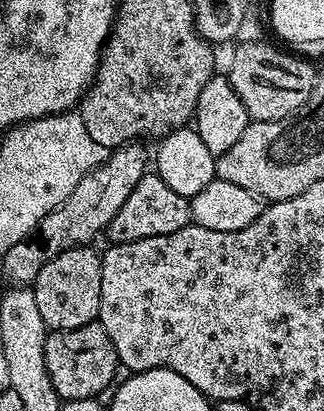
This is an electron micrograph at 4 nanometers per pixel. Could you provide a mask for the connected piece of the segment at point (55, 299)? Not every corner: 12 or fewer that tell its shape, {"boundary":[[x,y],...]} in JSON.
{"boundary":[[60,252],[32,284],[50,330],[80,328],[100,308],[102,254]]}

